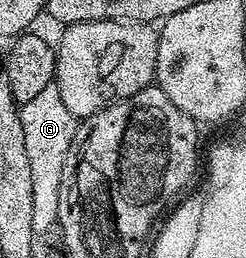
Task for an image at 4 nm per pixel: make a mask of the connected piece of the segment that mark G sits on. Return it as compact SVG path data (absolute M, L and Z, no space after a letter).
M57 83L48 87L21 105L21 124L24 127L24 142L32 171L32 228L35 235L42 236L57 225L59 214L60 180L63 179L64 164L75 138L78 120L68 111L60 97Z

